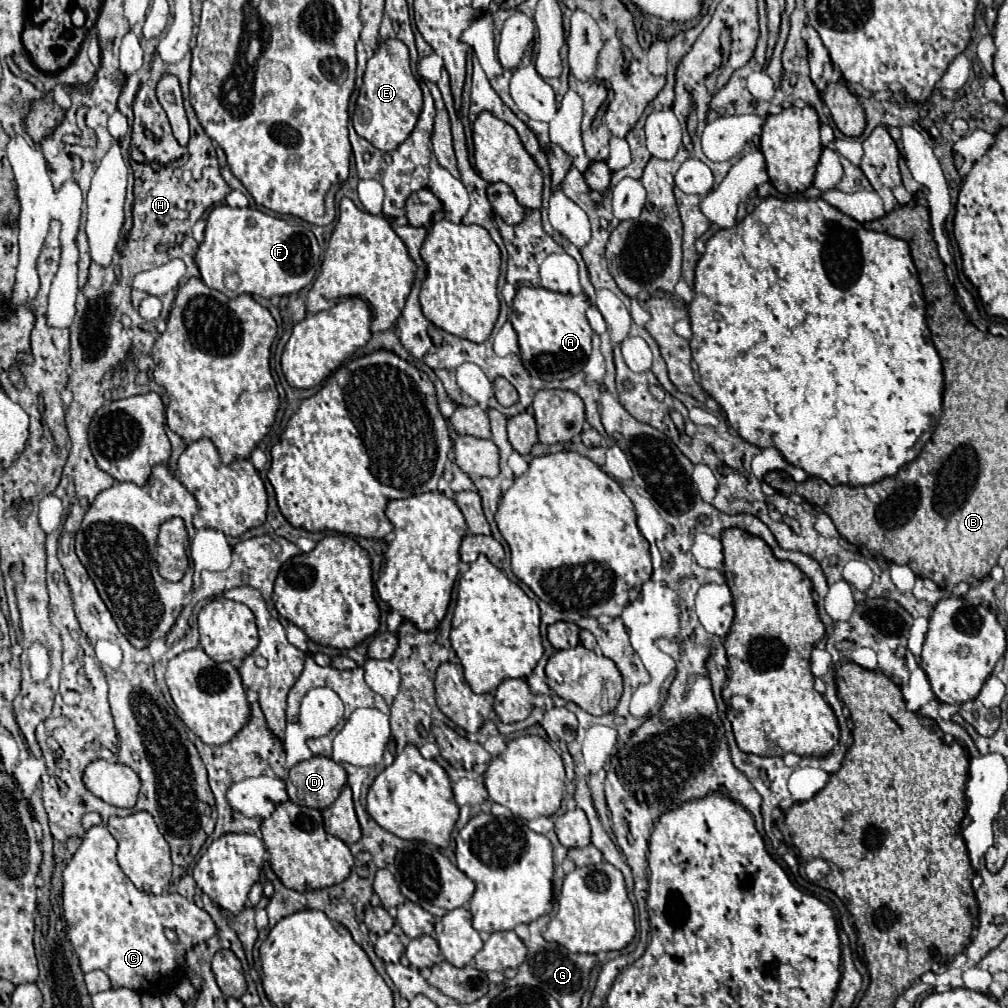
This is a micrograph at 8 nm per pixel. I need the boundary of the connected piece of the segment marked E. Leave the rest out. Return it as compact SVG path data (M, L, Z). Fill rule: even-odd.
M395 38L385 40L375 50L375 56L367 60L363 86L359 88L355 112L351 118L355 132L383 152L395 150L413 132L421 106L423 106L423 94L409 66L407 46Z

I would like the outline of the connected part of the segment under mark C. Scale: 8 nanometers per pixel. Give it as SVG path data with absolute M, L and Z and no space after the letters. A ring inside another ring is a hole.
M91 826L85 832L79 850L73 854L67 868L63 870L63 910L67 918L67 936L81 960L83 972L103 970L109 976L113 988L127 986L137 992L161 994L183 978L183 972L177 966L177 958L185 956L191 946L211 938L217 932L217 926L203 908L199 908L195 902L189 902L181 894L165 892L161 896L153 896L139 892L119 868L115 852L117 842L109 834L107 826ZM163 928L173 928L177 932L177 944L171 944L167 940Z

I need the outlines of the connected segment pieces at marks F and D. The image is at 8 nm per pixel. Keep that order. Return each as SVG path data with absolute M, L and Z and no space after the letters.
M215 206L207 216L207 228L205 228L205 240L199 244L195 254L195 264L201 272L203 282L223 292L227 298L235 298L239 294L251 294L251 296L285 296L291 292L299 292L305 288L319 270L319 244L315 234L305 226L291 226L289 222L269 216L265 212L259 212L257 208L231 208L231 206Z
M313 756L295 764L285 780L291 802L317 810L329 808L341 794L345 782L345 768L325 756Z

